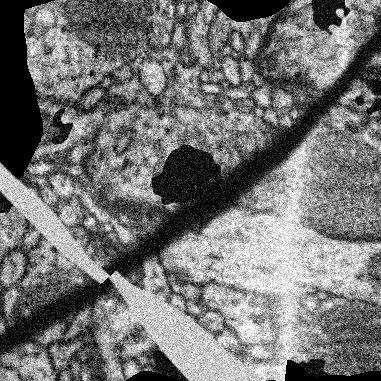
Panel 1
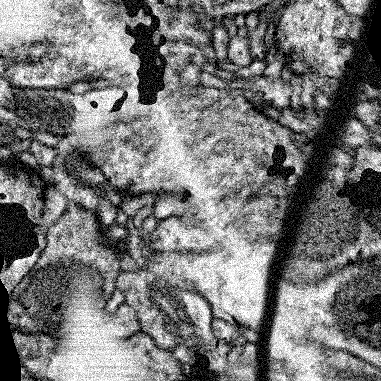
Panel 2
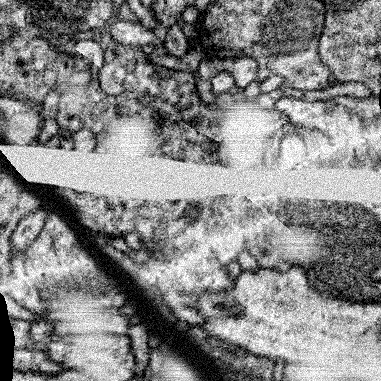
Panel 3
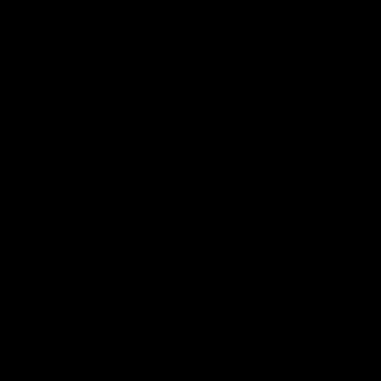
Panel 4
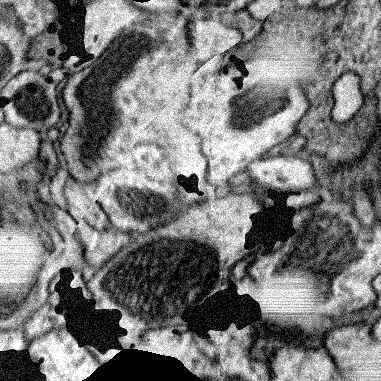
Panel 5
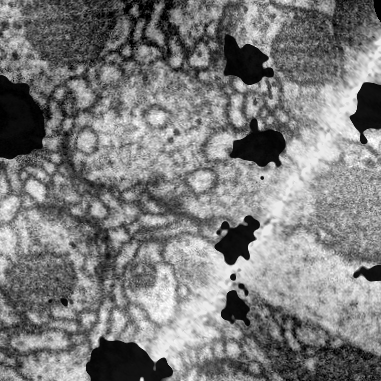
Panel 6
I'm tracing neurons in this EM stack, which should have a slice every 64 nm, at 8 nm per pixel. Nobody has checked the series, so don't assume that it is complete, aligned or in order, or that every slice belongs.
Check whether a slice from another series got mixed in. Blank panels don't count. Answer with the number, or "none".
5

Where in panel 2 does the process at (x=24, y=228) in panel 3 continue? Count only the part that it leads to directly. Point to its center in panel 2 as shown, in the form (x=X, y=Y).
(x=19, y=265)

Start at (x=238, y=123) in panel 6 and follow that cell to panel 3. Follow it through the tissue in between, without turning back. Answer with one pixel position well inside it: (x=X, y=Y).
(x=204, y=87)

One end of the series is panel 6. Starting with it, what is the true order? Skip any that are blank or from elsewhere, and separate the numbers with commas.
6, 3, 1, 2

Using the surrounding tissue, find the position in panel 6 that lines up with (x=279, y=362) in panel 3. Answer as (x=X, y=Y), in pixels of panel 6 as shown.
(x=282, y=318)

